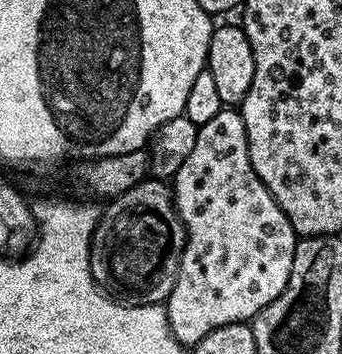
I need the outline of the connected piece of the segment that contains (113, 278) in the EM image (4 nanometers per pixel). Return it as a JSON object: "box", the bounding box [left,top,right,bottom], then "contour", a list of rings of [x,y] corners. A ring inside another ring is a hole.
{"box":[90,176,186,304],"contour":[[[150,176],[107,206],[110,207],[99,213],[90,238],[90,271],[94,281],[130,304],[165,303],[176,284],[182,247],[186,245],[186,228],[174,207],[171,187]]]}

